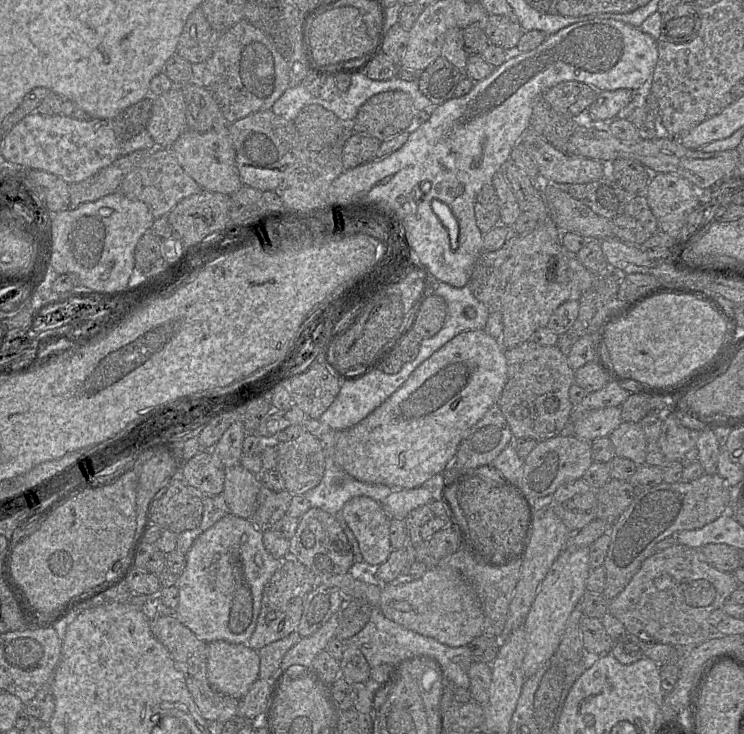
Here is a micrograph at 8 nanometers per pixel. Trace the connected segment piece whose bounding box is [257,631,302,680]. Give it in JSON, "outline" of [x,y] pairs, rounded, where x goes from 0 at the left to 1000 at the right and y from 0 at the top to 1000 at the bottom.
{"outline":[[[395,860],[345,886],[349,898],[347,924],[366,926],[376,913],[376,905],[384,888],[405,869],[403,864]]]}

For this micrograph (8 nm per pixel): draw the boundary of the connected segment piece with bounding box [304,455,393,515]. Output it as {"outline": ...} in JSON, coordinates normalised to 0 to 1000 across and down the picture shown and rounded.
{"outline":[[[442,620],[437,624],[437,642],[430,658],[409,676],[418,691],[457,700],[462,687],[474,677],[493,676],[512,685],[527,665],[515,659],[497,659],[478,654],[456,636]]]}

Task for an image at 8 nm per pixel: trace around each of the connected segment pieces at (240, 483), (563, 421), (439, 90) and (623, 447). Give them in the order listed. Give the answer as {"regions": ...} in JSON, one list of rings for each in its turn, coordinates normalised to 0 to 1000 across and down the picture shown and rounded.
{"regions":[[[[323,634],[302,638],[298,674],[309,699],[328,707],[339,707],[351,661],[347,647]]],[[[708,463],[696,471],[679,475],[681,520],[668,552],[675,560],[690,597],[711,595],[722,602],[766,589],[766,564],[770,550],[765,542],[766,526],[772,522],[772,504],[765,499],[762,484],[749,471],[730,471]]],[[[593,76],[563,101],[562,114],[583,146],[610,132],[621,105],[616,93]]],[[[836,574],[817,595],[829,623],[844,624],[856,634],[867,632],[871,599],[860,576]]]]}

